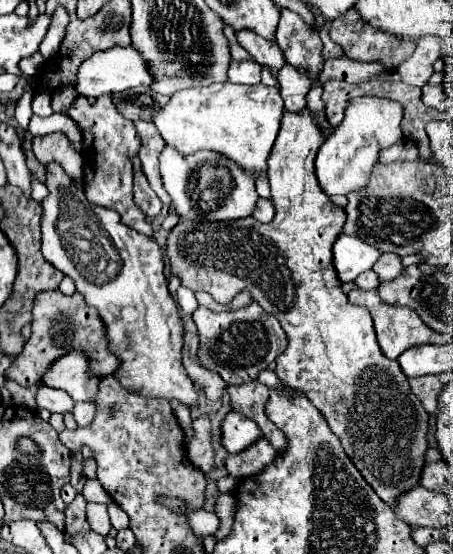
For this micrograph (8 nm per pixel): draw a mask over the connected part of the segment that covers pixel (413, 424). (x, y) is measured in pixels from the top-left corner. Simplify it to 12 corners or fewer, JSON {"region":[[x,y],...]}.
{"region":[[284,109],[272,223],[168,235],[184,287],[248,289],[384,503],[420,485],[428,413],[332,263],[322,129]]}

